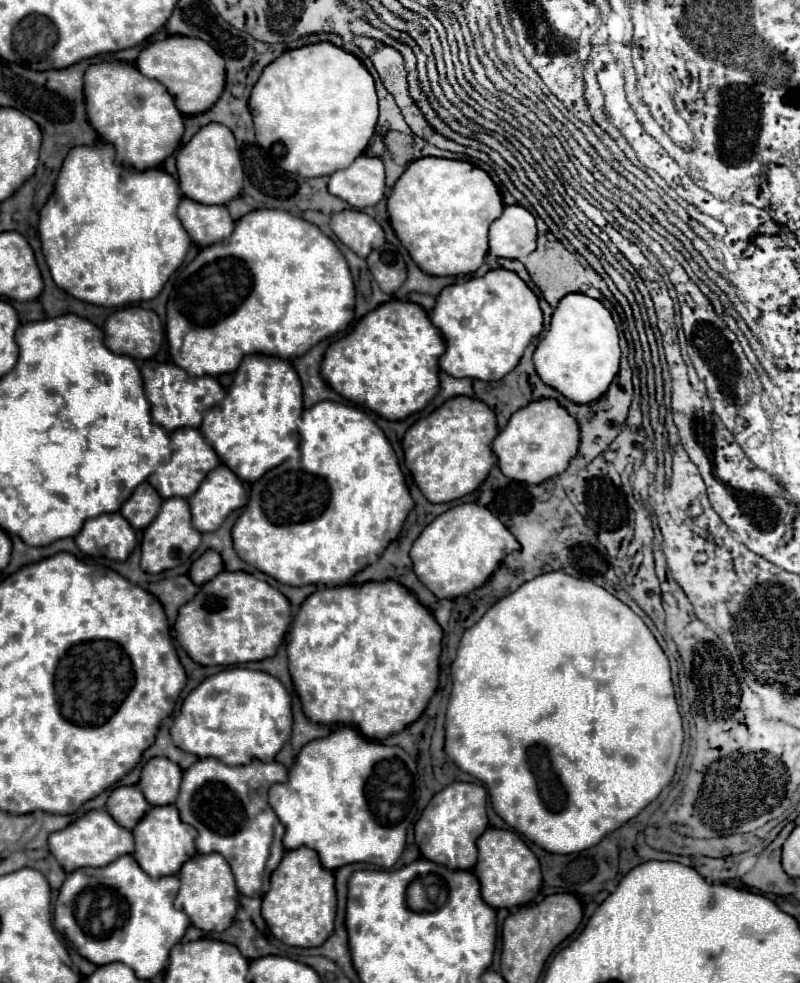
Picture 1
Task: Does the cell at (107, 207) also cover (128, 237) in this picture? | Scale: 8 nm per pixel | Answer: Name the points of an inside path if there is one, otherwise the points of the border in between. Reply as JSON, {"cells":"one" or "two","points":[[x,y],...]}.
{"cells":"one","points":[[121,217]]}

